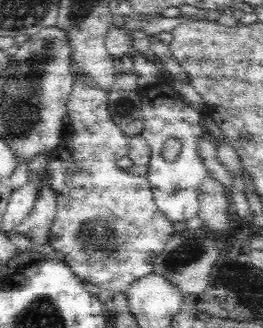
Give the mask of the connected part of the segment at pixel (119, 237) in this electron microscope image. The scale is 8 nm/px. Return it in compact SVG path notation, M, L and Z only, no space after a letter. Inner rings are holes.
M76 74L75 82L72 86L72 94L70 98L68 98L67 103L67 116L66 116L66 126L61 133L60 142L52 152L48 152L47 161L48 167L46 170L46 177L48 177L48 181L50 181L50 185L52 185L52 189L56 192L56 214L50 227L50 240L49 245L53 247L53 250L58 251L64 255L64 262L72 269L72 272L84 282L88 282L88 284L92 284L92 286L96 286L98 290L110 290L112 294L118 294L118 292L125 292L125 290L132 286L142 276L148 276L148 274L152 273L152 267L155 263L155 258L158 256L166 244L171 240L172 236L175 236L176 232L174 231L174 226L172 223L164 216L164 213L157 207L155 200L153 199L153 194L151 191L151 186L149 185L149 180L147 177L141 177L140 175L133 175L128 173L128 170L121 169L116 165L116 161L120 160L120 158L124 158L129 153L129 137L127 134L124 134L124 131L112 120L108 109L108 93L104 91L100 91L98 88L92 88L92 86L88 86L88 84L84 83L82 79L82 75ZM88 221L104 221L104 223L108 223L108 227L110 227L111 234L113 234L113 240L115 240L116 250L107 250L105 245L88 245L88 243L82 243L80 241L80 229L84 224Z

